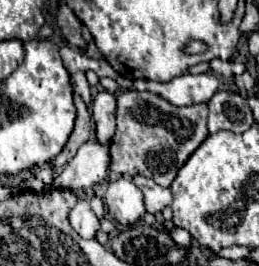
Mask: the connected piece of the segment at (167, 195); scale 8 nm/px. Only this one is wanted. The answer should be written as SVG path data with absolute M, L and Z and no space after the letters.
M135 175L135 177L133 177L133 183L135 183L135 185L143 191L143 195L145 195L145 209L147 209L147 213L157 215L157 213L163 211L163 207L171 205L171 201L173 201L171 191L165 189L165 187L161 187L161 185L157 185L153 179L143 177L143 175Z

